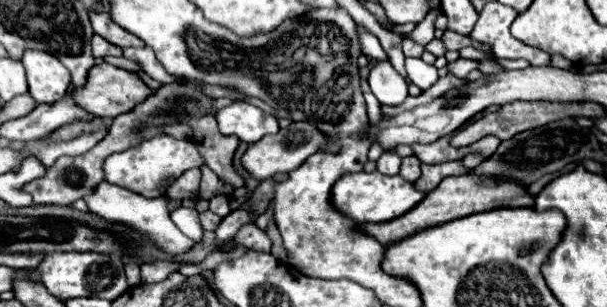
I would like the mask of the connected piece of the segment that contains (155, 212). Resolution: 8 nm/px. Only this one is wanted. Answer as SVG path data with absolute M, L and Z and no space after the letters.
M100 182L98 188L94 188L94 192L90 192L90 196L84 198L88 208L102 216L104 220L108 222L120 222L120 224L126 224L130 228L134 228L136 232L140 234L146 234L158 248L162 248L164 252L168 254L180 254L180 252L186 252L192 248L192 240L186 238L176 226L174 222L170 220L170 212L168 212L168 198L166 196L158 196L154 200L146 200L144 196L138 196L136 192L130 192L128 188L118 188L116 184L106 184Z

